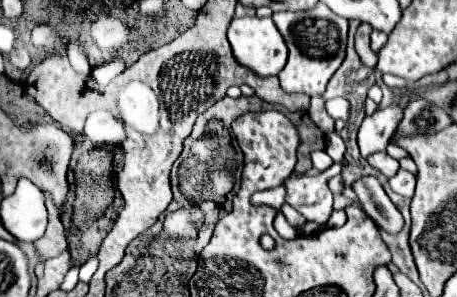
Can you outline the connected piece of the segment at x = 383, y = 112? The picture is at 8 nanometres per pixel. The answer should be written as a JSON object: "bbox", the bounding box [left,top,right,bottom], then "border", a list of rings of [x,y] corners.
{"bbox":[357,105,403,157],"border":[[[397,105],[379,109],[371,117],[365,117],[357,135],[361,155],[367,157],[375,151],[385,151],[387,139],[395,133],[397,125],[401,123],[401,117],[403,109],[399,109]]]}

